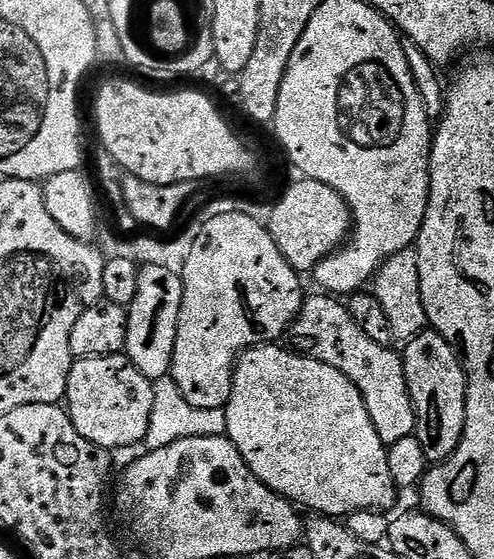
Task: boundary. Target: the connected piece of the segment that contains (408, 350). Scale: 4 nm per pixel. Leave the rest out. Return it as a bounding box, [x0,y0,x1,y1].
[402,331,468,463]

